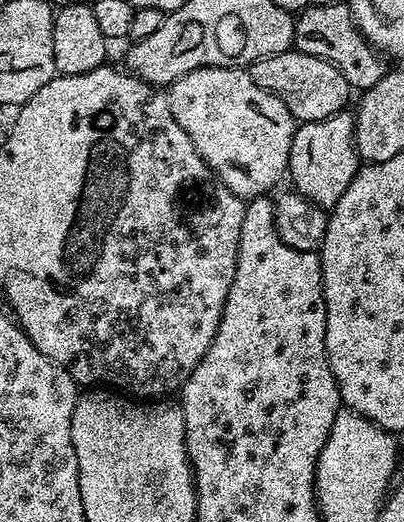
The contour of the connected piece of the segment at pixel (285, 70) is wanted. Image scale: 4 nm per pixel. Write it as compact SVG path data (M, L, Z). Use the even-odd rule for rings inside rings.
M297 50L260 58L250 65L248 71L256 86L276 94L276 98L280 98L280 102L288 106L295 121L303 124L323 120L343 111L352 95L352 89L344 74L340 74L340 70L332 66L332 62L324 62L324 58L312 58L312 54L304 54Z

